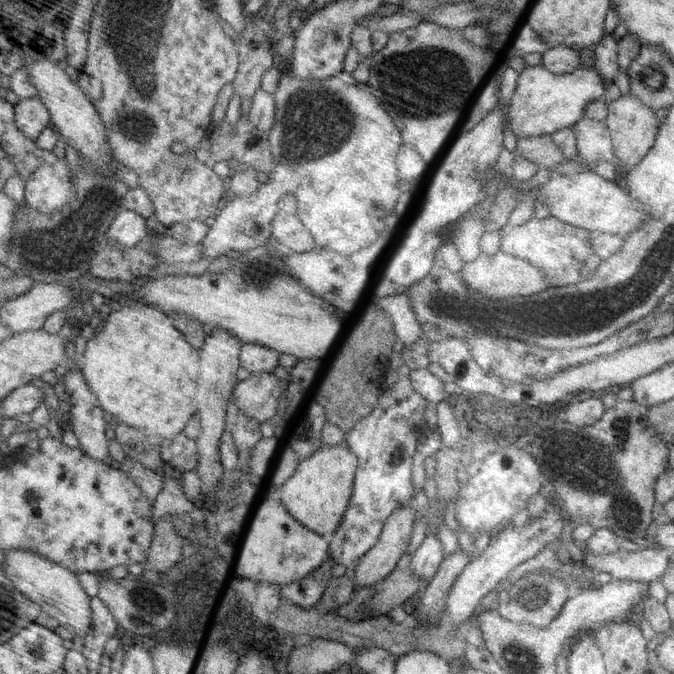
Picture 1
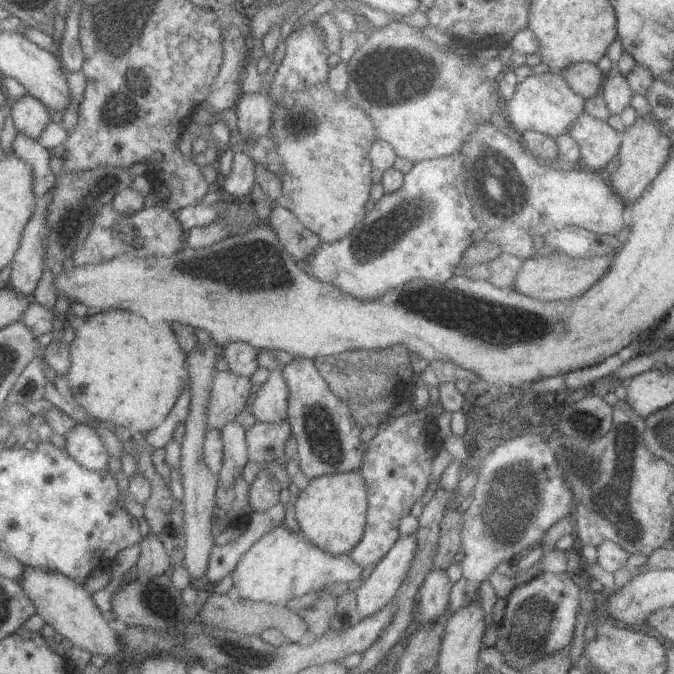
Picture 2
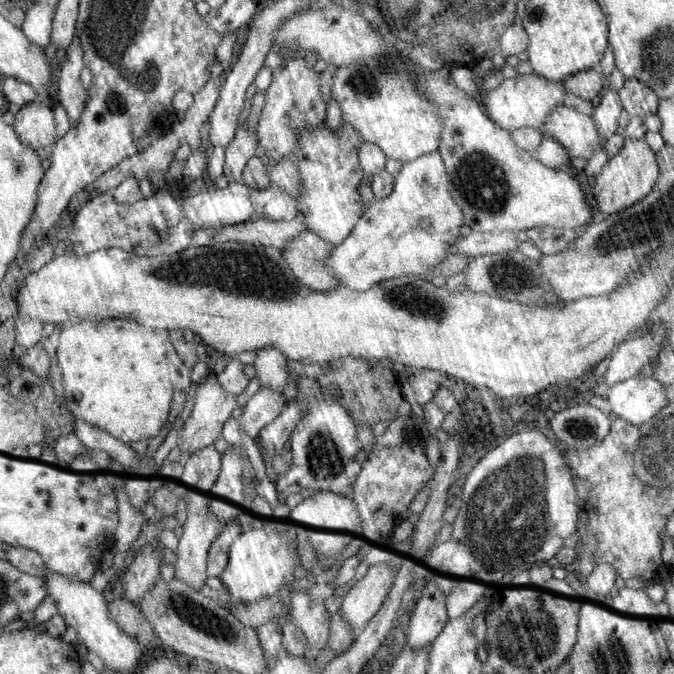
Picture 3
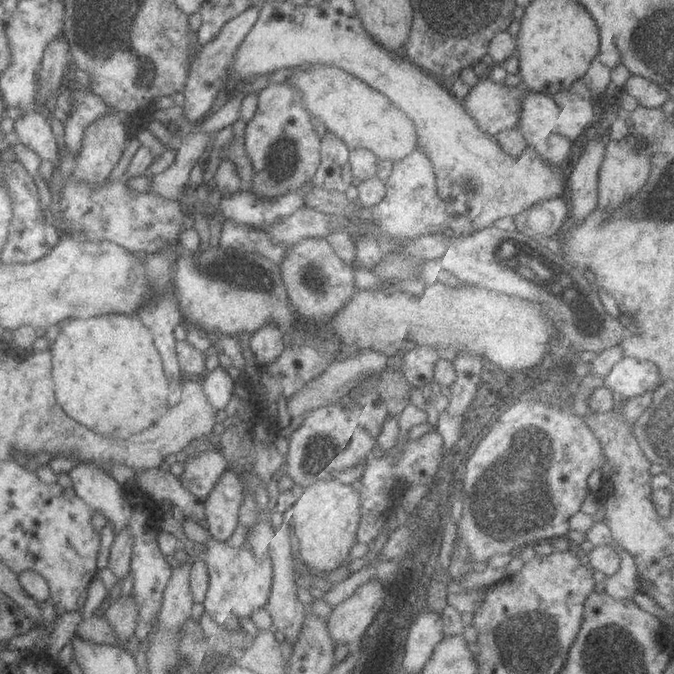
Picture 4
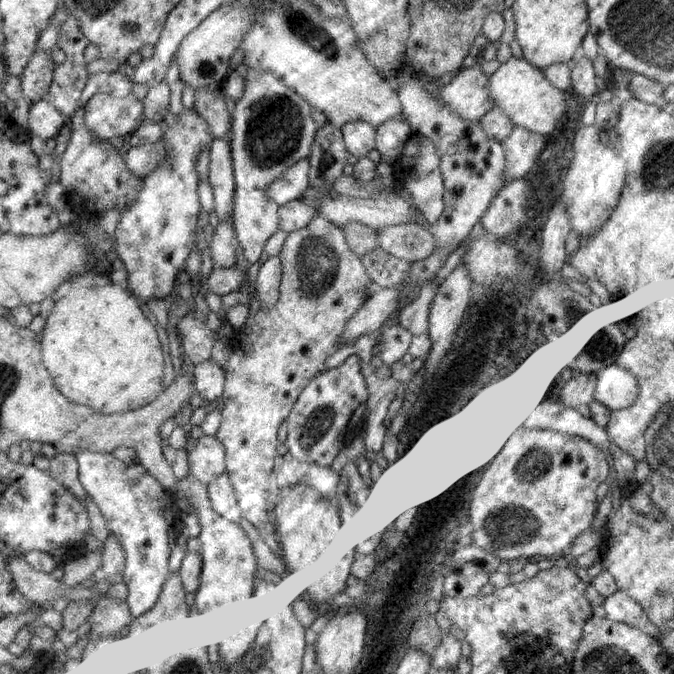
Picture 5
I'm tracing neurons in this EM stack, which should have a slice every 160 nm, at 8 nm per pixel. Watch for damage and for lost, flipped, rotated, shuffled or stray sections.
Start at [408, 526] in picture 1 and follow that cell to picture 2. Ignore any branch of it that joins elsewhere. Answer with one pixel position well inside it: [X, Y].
[389, 573]

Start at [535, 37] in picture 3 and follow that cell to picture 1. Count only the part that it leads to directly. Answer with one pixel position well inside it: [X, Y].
[565, 5]

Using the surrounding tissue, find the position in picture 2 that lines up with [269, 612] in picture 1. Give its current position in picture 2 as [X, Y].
[282, 618]

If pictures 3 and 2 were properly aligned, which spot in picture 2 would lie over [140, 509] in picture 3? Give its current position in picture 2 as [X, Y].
[137, 522]

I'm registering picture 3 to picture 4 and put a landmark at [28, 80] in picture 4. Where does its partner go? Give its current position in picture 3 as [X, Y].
[33, 75]

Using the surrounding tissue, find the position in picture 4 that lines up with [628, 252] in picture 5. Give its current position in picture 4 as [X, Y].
[640, 253]

